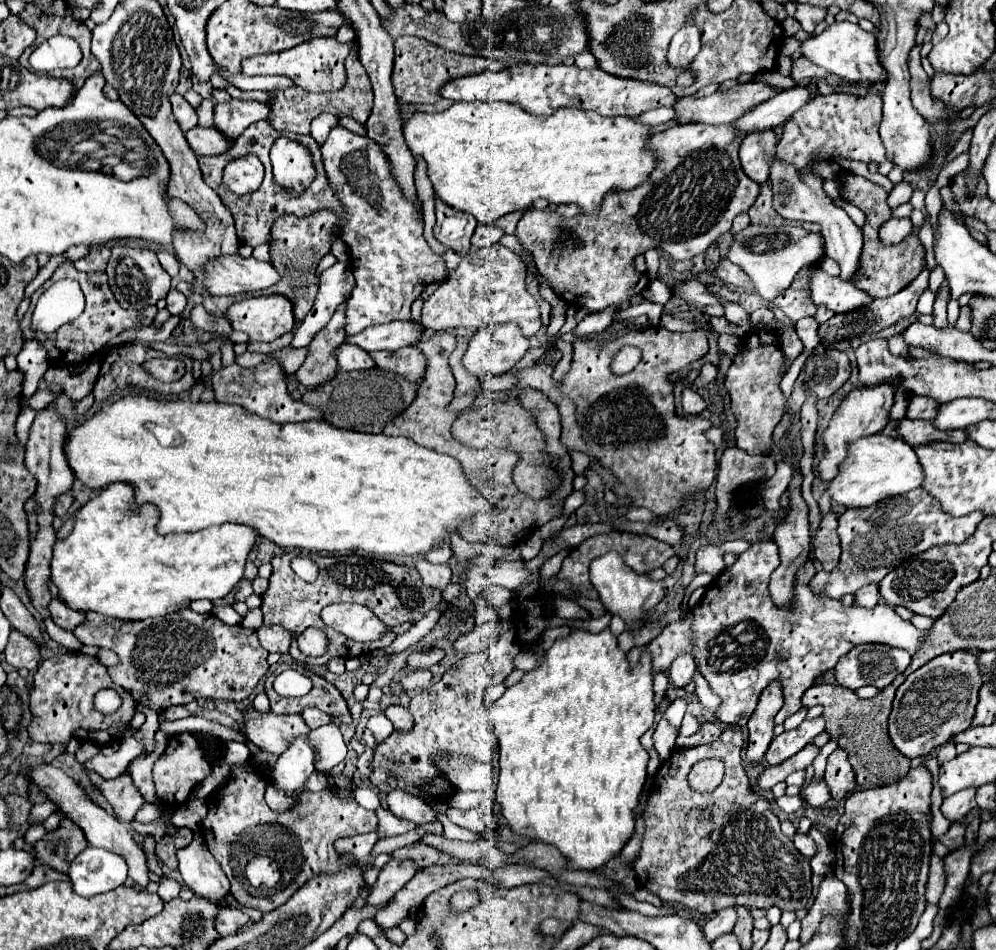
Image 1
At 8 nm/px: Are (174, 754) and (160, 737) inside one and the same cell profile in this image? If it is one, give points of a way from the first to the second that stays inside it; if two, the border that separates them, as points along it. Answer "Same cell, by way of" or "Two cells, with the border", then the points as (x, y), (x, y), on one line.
Two cells, with the border (161, 803), (160, 798), (156, 794), (154, 780), (152, 780), (152, 768), (154, 768), (156, 760), (164, 754), (170, 736)

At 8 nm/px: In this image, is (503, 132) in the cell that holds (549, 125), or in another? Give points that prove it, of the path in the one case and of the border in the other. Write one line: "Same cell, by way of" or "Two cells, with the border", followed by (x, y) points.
Same cell, by way of (529, 134)

